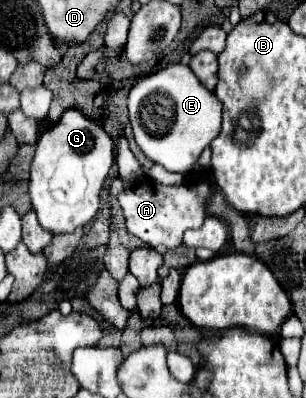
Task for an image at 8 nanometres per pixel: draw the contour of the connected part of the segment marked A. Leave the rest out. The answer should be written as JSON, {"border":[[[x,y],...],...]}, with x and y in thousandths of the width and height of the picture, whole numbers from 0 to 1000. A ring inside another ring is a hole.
{"border":[[[464,452],[451,462],[418,467],[399,487],[379,492],[425,588],[451,593],[464,608],[497,618],[510,633],[542,633],[595,613],[595,588],[614,573],[654,573],[680,543],[673,518],[693,492],[693,472],[680,457],[647,457],[627,467],[529,467],[516,457]]]}

